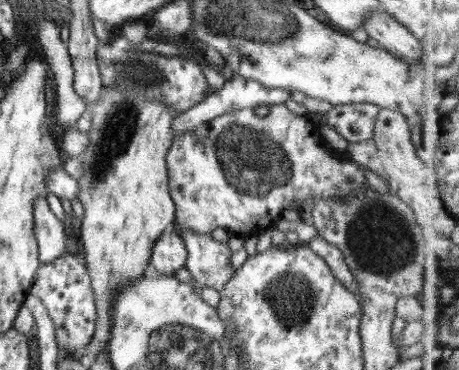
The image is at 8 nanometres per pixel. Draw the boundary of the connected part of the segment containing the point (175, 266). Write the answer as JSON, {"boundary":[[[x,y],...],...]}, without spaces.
{"boundary":[[[170,227],[155,241],[149,264],[162,275],[175,275],[179,268],[185,266],[187,255],[183,237]]]}

